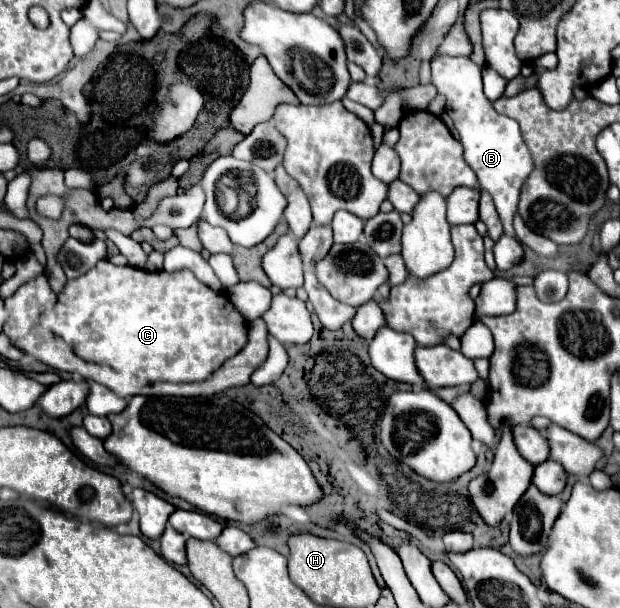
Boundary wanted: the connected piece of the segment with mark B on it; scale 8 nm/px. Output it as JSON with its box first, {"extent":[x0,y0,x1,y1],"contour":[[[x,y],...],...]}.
{"extent":[431,58,533,236],"contour":[[[435,58],[431,62],[431,82],[435,84],[437,92],[445,96],[445,112],[461,136],[459,140],[465,148],[465,162],[477,174],[481,190],[487,190],[493,196],[505,234],[515,236],[513,218],[517,214],[519,192],[523,182],[533,172],[533,156],[523,142],[519,124],[513,118],[495,112],[493,104],[483,94],[481,66],[471,62],[471,58]]]}

